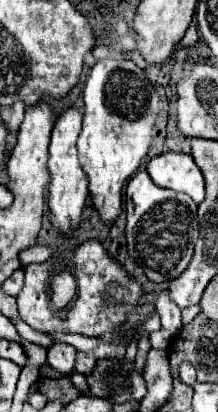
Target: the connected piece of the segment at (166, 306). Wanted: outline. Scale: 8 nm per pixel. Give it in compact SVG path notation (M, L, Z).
M161 293L155 299L155 307L157 307L157 313L161 315L163 329L169 331L171 335L177 335L181 331L181 309L173 305L173 301L169 301L167 293Z

